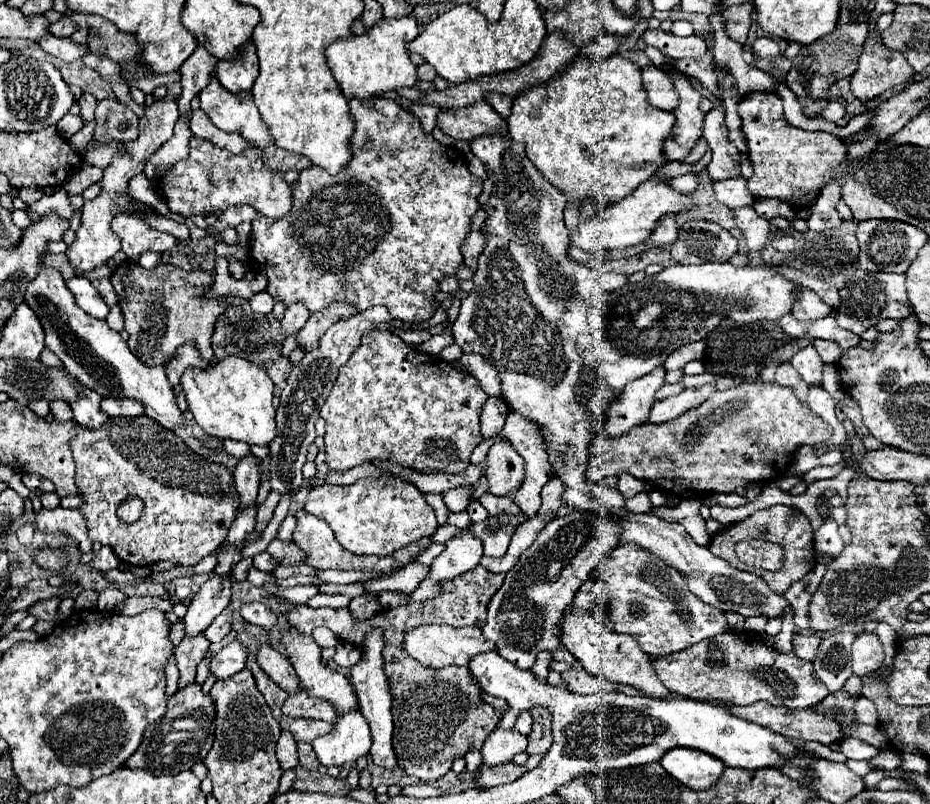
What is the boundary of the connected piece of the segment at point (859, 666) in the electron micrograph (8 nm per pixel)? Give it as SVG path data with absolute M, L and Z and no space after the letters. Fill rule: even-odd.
M860 633L852 643L852 669L858 677L872 673L884 663L884 647L874 633Z

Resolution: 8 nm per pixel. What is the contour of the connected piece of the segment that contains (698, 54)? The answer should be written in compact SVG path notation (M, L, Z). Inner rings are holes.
M646 29L644 31L646 45L658 47L664 55L672 59L701 58L707 51L706 44L700 37L678 37L674 33L666 33L662 29Z

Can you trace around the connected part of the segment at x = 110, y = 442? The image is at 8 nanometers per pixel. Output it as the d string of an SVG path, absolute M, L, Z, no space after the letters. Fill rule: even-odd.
M108 417L104 425L100 425L98 429L88 429L88 427L82 427L76 423L76 435L72 437L72 453L74 453L74 463L76 463L76 485L78 485L78 491L80 491L80 497L84 499L84 503L78 507L78 511L84 515L86 519L86 531L88 531L88 539L90 541L98 541L102 545L108 545L112 547L112 551L116 553L116 557L124 563L130 563L130 565L154 565L158 561L172 561L172 563L180 563L180 565L194 565L198 563L202 557L206 557L206 551L214 551L218 545L224 543L226 535L228 535L228 525L232 521L232 517L236 515L236 511L240 509L240 495L236 493L236 487L234 487L234 477L232 473L224 467L224 465L218 465L198 453L194 453L174 431L170 429L164 429L160 423L152 421L150 417ZM128 495L138 495L140 499L144 499L146 503L146 513L136 521L136 523L120 523L118 517L116 517L116 507L118 503L128 497Z

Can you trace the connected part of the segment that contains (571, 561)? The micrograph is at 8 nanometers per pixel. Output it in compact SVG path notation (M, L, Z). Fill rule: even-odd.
M626 507L620 511L612 511L610 515L604 515L600 511L596 513L572 511L564 517L556 517L540 531L536 541L518 557L516 565L506 573L504 585L498 589L498 593L488 603L488 619L486 619L486 625L482 627L482 635L496 645L496 651L504 659L508 659L520 669L532 669L538 653L560 647L560 641L554 633L556 621L562 617L562 611L572 603L576 591L588 579L590 571L596 565L600 565L602 557L608 555L616 547L624 527L630 523L628 515L630 511Z

